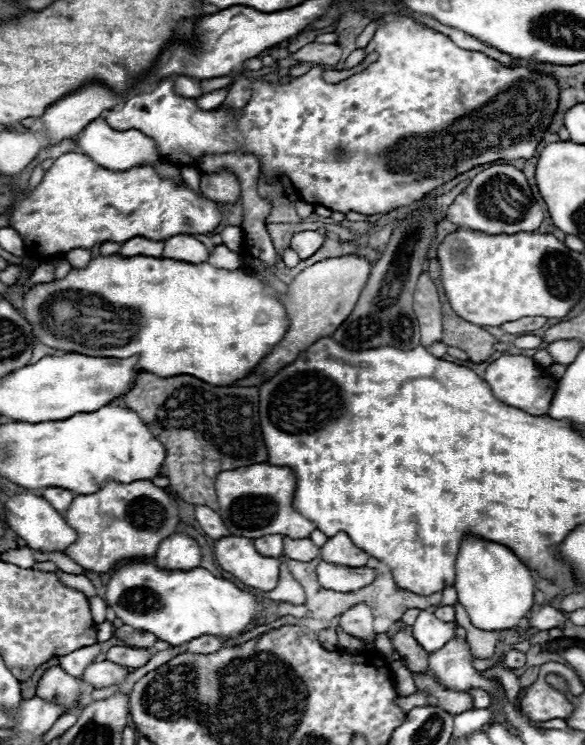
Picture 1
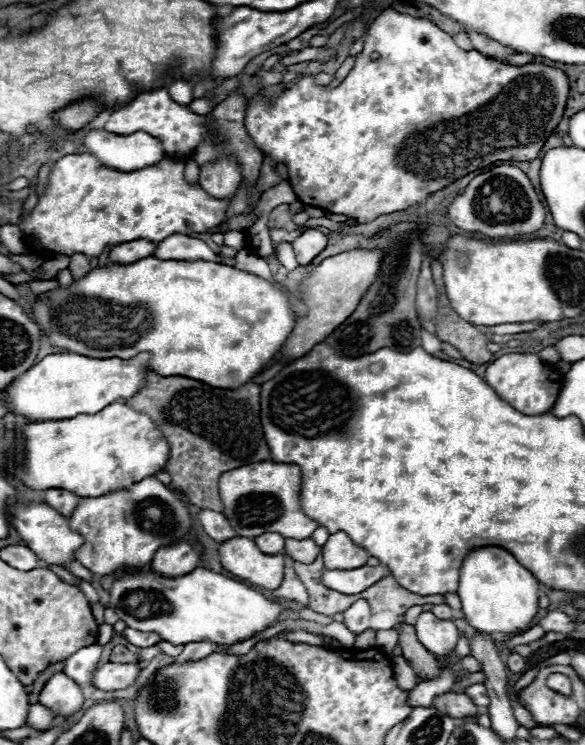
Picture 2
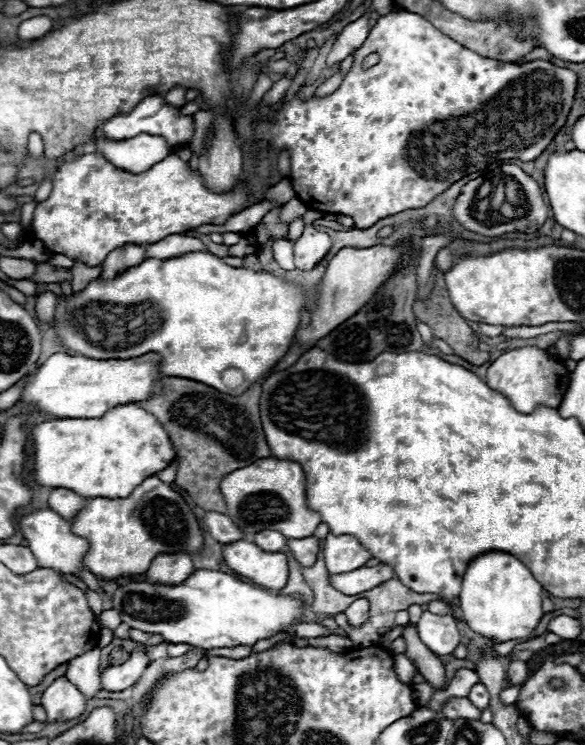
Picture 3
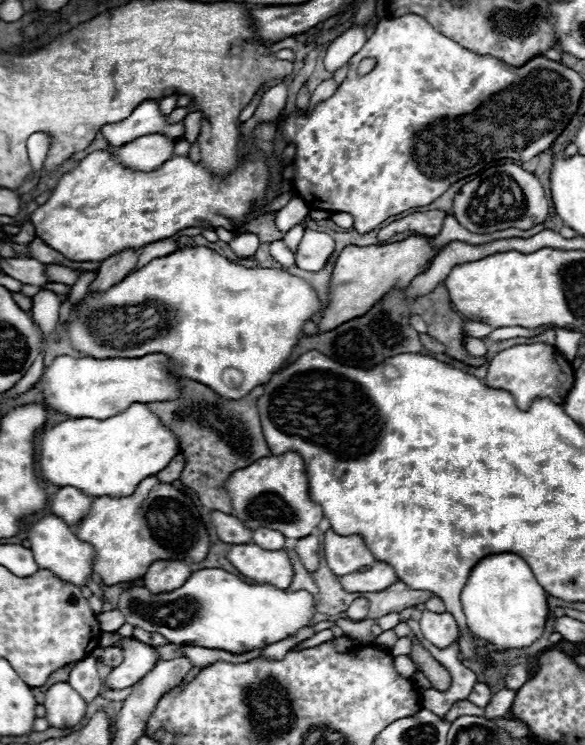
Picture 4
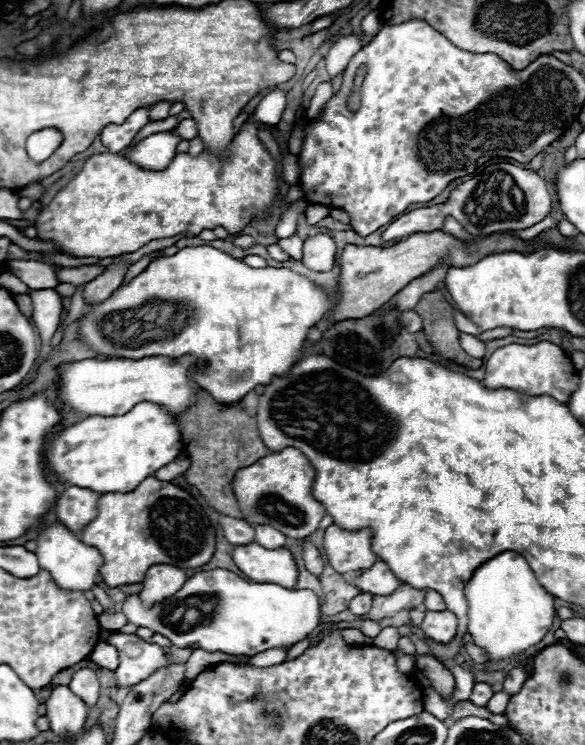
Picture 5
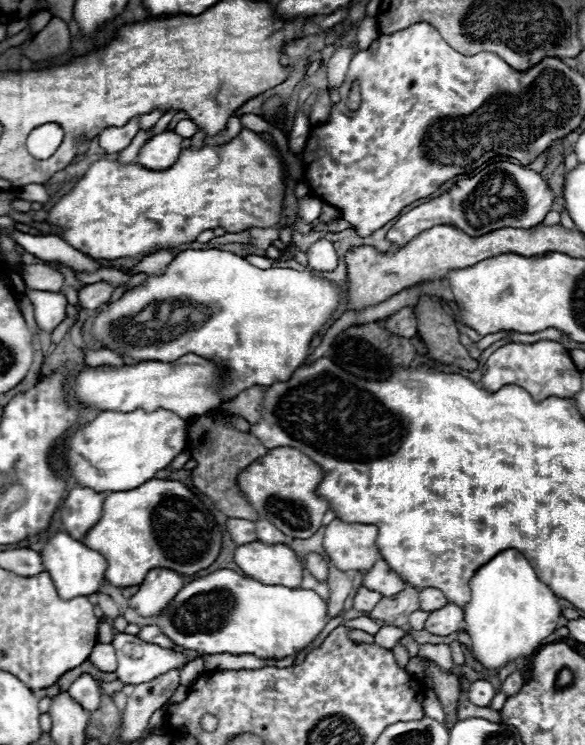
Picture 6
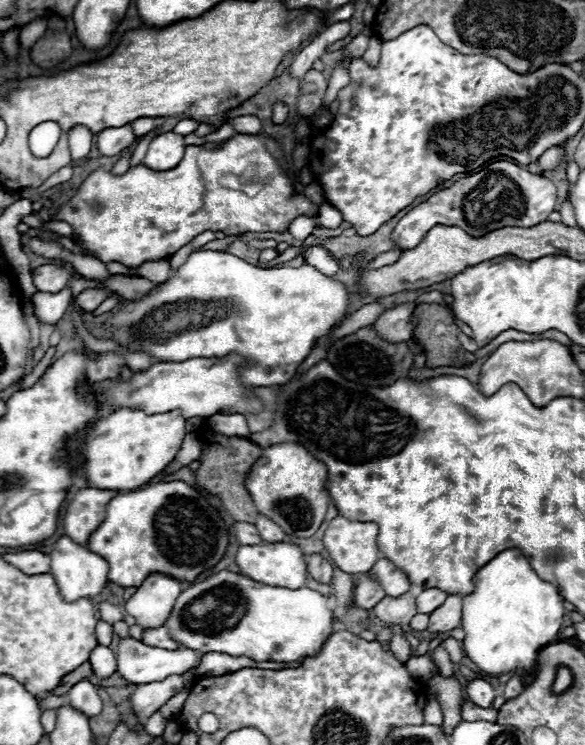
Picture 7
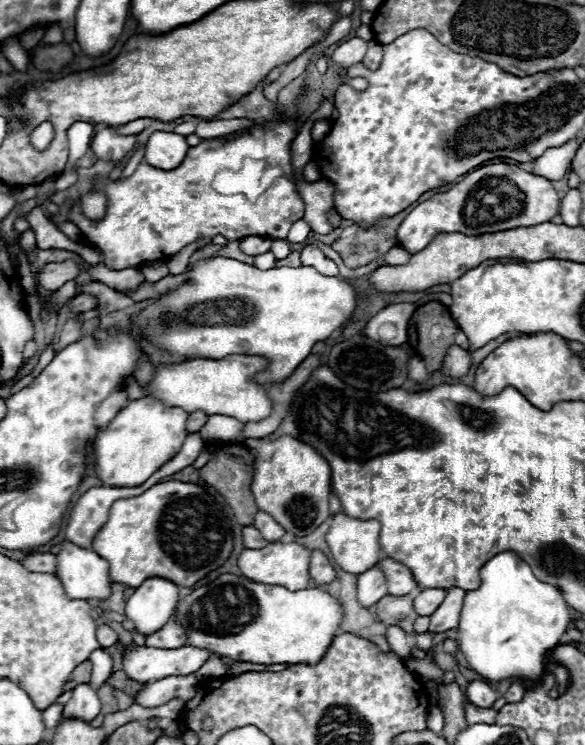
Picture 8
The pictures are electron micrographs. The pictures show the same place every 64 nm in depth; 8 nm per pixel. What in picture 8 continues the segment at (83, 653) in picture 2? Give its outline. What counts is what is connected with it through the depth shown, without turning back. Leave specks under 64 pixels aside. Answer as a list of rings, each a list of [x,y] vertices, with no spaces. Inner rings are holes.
[[[78,684],[72,692],[72,698],[64,706],[64,716],[82,718],[90,722],[98,714],[100,714],[100,700],[96,696],[96,690],[90,684]]]

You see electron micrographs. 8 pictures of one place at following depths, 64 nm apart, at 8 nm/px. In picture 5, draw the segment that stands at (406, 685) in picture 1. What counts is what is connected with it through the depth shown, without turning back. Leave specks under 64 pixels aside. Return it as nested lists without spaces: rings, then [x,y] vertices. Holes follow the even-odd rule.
[[[396,654],[396,658],[398,658],[398,670],[402,672],[402,674],[410,674],[412,670],[414,670],[414,656],[410,656],[410,654]]]

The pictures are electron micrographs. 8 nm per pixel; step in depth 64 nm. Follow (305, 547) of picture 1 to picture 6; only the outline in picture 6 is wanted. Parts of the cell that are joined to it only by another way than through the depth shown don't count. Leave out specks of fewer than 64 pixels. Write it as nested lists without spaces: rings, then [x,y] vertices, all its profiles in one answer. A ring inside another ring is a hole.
[[[310,552],[310,554],[306,556],[304,564],[306,564],[306,568],[312,572],[312,576],[316,576],[318,580],[324,582],[324,580],[328,578],[328,564],[326,564],[326,560],[324,560],[320,554]]]

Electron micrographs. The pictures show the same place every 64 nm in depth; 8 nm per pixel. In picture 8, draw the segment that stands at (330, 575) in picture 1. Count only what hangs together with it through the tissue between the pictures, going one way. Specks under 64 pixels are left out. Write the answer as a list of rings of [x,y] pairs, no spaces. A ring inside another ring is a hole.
[[[384,558],[378,562],[378,568],[384,572],[386,576],[386,584],[388,584],[388,594],[390,596],[404,596],[410,594],[418,584],[414,582],[410,570],[406,570],[406,566]]]

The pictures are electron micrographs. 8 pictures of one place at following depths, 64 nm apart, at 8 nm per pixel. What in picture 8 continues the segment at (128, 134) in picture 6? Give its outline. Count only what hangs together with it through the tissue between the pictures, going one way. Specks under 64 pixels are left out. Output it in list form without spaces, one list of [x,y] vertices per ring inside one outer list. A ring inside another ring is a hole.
[[[104,128],[96,132],[92,140],[92,150],[100,160],[114,160],[120,162],[130,150],[134,150],[136,136],[118,134],[116,128]]]

